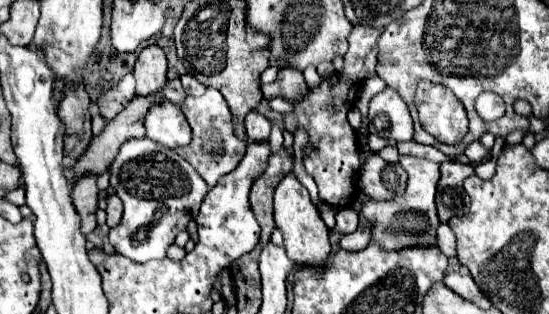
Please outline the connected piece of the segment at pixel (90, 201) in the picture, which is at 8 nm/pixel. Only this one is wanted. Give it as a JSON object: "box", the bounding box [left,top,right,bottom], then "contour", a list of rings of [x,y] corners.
{"box":[71,175,99,234],"contour":[[[84,175],[73,185],[71,198],[79,216],[81,216],[81,232],[89,234],[95,230],[95,212],[97,212],[97,198],[99,198],[99,188],[97,188],[97,176]]]}

